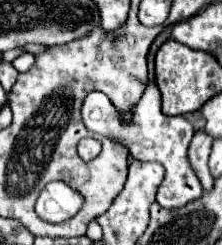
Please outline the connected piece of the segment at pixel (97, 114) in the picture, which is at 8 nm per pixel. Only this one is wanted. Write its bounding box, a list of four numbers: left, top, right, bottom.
[83,83,203,209]

